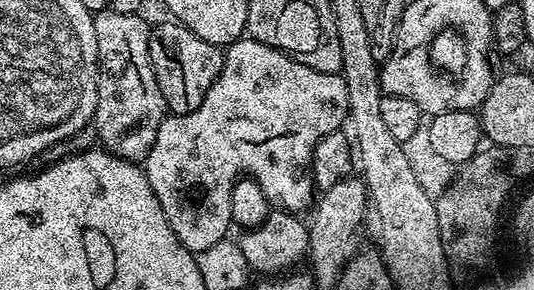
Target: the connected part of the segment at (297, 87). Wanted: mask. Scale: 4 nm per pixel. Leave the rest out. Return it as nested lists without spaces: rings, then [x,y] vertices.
[[[249,38],[235,40],[233,44],[225,49],[220,74],[212,82],[208,94],[204,94],[200,106],[196,106],[196,110],[192,110],[183,116],[167,115],[162,125],[156,130],[156,140],[152,142],[152,148],[148,150],[144,161],[144,179],[147,189],[152,194],[156,194],[156,202],[160,202],[160,210],[164,210],[164,218],[168,218],[168,226],[172,226],[176,238],[180,238],[180,242],[186,249],[192,253],[206,250],[208,246],[227,239],[226,227],[231,227],[232,224],[230,218],[230,191],[239,178],[246,177],[255,180],[260,186],[260,190],[264,190],[264,194],[270,199],[270,203],[275,209],[295,214],[305,213],[311,207],[316,196],[316,185],[309,169],[310,155],[314,153],[314,147],[318,145],[320,138],[339,131],[347,123],[347,120],[348,86],[342,75],[337,72],[312,70],[312,66],[301,64],[297,58],[289,56],[287,52],[281,52],[279,48],[264,46],[264,42],[256,42]]]

